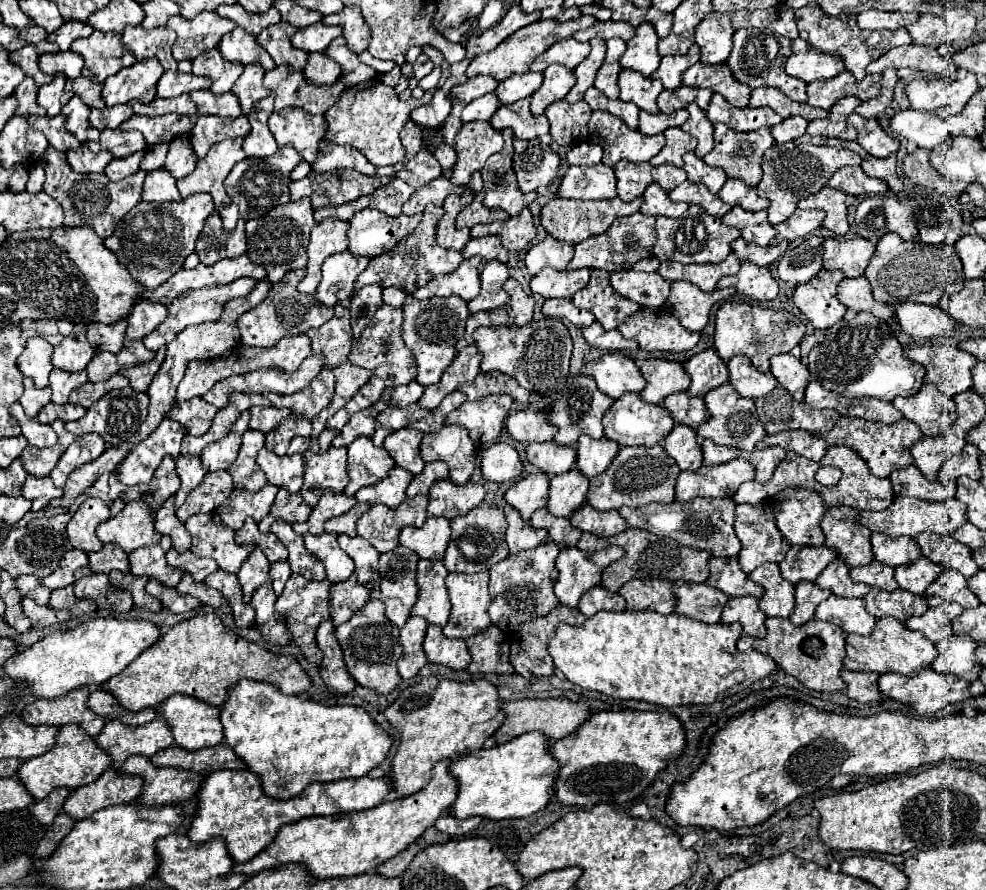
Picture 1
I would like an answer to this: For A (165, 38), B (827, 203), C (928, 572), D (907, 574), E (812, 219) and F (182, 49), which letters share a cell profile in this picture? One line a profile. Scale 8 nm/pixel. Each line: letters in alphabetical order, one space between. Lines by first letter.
A
B
C D
E
F

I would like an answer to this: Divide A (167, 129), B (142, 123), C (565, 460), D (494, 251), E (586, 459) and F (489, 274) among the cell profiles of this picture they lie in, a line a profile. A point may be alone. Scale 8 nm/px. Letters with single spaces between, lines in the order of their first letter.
A B
C
D
E
F

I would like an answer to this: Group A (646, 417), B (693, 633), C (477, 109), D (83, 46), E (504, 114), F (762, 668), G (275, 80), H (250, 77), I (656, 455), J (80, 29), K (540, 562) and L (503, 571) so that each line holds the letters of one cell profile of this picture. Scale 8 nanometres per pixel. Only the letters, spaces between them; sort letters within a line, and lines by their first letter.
A
B F
C
D
E
G
H
I
J
K L

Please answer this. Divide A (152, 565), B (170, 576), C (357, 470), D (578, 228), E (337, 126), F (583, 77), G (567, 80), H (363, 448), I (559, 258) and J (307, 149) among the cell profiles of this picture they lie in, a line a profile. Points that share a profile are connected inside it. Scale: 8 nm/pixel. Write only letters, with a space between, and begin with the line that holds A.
A B
C H
D
E
F
G
I
J

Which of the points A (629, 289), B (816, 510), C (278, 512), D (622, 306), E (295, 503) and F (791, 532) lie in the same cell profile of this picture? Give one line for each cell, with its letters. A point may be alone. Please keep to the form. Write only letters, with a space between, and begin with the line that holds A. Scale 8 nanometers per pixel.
A
B F
C E
D

